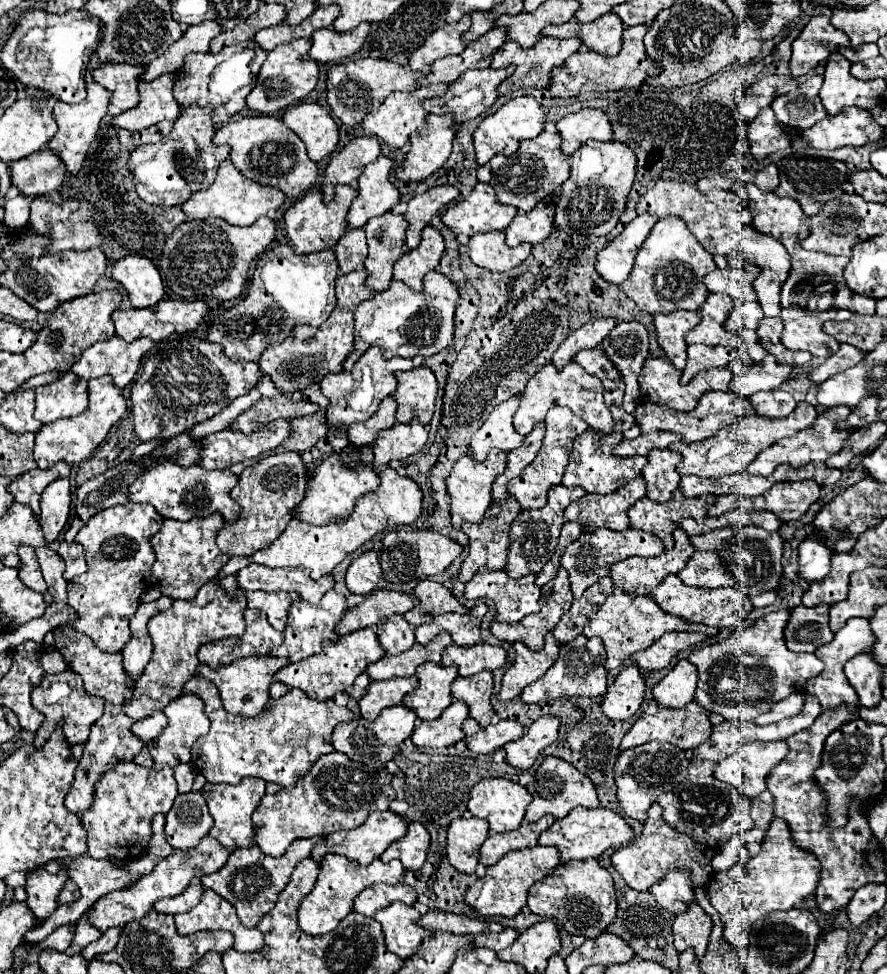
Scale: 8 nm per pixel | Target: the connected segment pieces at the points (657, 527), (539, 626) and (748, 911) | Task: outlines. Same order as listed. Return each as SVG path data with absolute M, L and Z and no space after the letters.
M677 489L673 493L673 499L667 503L653 503L649 497L639 499L629 509L631 525L649 533L655 533L665 549L673 547L673 531L677 529L679 521L683 517L701 519L707 515L709 507L715 503L715 495L699 495L699 497L685 497Z
M559 567L557 575L541 587L541 611L527 615L521 619L521 623L501 623L495 621L491 625L491 633L501 641L521 641L529 645L531 649L543 649L543 637L547 631L553 631L553 627L559 623L561 615L569 611L573 601L573 593L569 589L567 571L565 567Z
M775 817L769 825L769 831L763 839L761 853L751 857L747 863L749 873L741 875L737 867L711 875L707 889L711 893L711 905L717 909L723 921L723 937L737 949L745 949L749 945L749 931L757 919L769 915L771 911L787 911L801 903L805 897L813 895L821 877L821 865L817 863L817 855L809 855L809 851L801 851L789 835L789 823L781 817Z

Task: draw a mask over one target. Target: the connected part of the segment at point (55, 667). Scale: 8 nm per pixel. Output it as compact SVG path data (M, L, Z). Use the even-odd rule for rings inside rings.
M45 651L41 657L41 667L45 673L61 673L67 669L67 663L59 651Z

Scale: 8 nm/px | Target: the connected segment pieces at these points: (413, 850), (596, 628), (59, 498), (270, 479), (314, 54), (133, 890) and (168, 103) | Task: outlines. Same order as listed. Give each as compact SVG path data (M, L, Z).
M409 823L409 831L403 839L391 843L381 855L385 863L399 859L405 869L421 869L429 853L429 831L421 823Z
M615 589L613 595L607 597L607 601L603 603L603 607L599 607L599 611L593 615L593 619L585 625L583 635L585 637L601 637L605 643L605 651L607 651L607 659L605 659L605 669L617 669L629 655L647 649L649 645L653 645L663 633L669 631L701 631L705 635L717 635L717 627L707 627L707 625L699 625L699 623L691 623L685 621L677 615L665 613L653 597L649 595L635 595L635 593L627 593L621 589Z
M57 479L41 493L41 529L47 543L53 543L63 531L71 505L69 479Z
M295 451L269 455L263 461L245 467L239 483L231 491L231 499L241 507L241 515L233 523L225 521L223 529L217 533L217 547L229 557L251 557L253 551L267 547L293 519L291 511L301 503L309 479L311 475L303 465L303 457Z
M361 23L359 27L355 27L349 33L337 33L333 29L315 31L313 33L313 47L307 55L319 63L351 57L353 53L357 53L363 47L363 43L369 35L369 27L371 27L371 23Z
M205 837L201 839L201 843L197 847L193 847L193 851L173 851L169 857L161 859L155 869L141 877L137 883L125 887L125 889L119 889L119 891L111 891L103 897L99 897L87 911L87 919L93 927L97 927L101 933L105 933L107 929L111 927L121 927L129 921L137 921L141 917L145 917L153 903L163 899L163 897L175 897L179 893L185 891L185 887L191 883L193 877L201 877L201 875L207 875L207 873L213 873L213 871L219 871L225 863L227 863L227 857L231 855L229 849L221 847L219 841L215 841L213 837Z
M179 73L173 75L161 75L155 81L141 81L139 83L139 95L141 103L137 109L129 109L121 115L117 115L111 125L141 131L147 129L163 119L175 121L181 113L181 105L173 97L173 85L177 83Z

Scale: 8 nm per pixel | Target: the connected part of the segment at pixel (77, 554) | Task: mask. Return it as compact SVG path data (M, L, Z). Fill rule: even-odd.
M61 541L57 545L57 553L65 559L65 573L63 573L63 577L67 581L71 581L75 575L81 575L81 573L87 571L83 547L79 543L65 543L65 541Z

